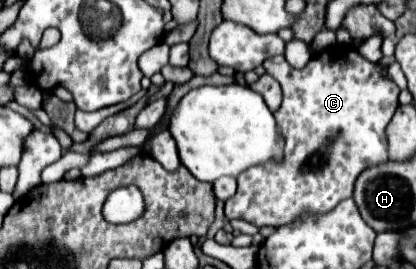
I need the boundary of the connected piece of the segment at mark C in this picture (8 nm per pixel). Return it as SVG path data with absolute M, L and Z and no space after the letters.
M336 44L318 52L308 62L308 68L292 68L284 56L274 56L264 62L264 68L282 86L282 106L274 112L276 124L286 140L284 160L280 164L258 164L244 170L238 178L238 192L226 204L228 220L240 218L256 226L284 226L310 214L328 214L336 204L352 198L354 184L360 172L388 162L386 128L398 108L400 88L386 76L378 64L364 60L352 46Z

